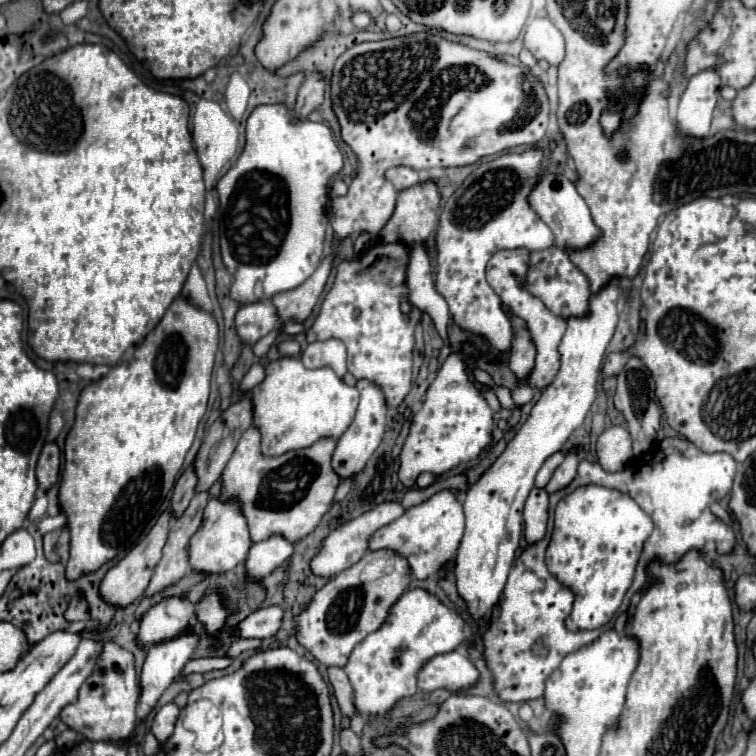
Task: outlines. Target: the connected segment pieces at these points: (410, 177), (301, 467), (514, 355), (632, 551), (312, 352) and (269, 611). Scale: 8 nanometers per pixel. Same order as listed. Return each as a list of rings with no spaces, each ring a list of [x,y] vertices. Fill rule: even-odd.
[[[395,166],[395,168],[389,168],[387,174],[385,174],[393,186],[397,190],[403,190],[403,188],[409,188],[413,184],[419,182],[419,172],[413,170],[413,168],[407,168],[407,166]]]
[[[251,426],[243,432],[231,460],[223,470],[223,488],[219,500],[237,500],[249,524],[253,542],[267,540],[271,534],[283,534],[297,542],[313,532],[321,516],[331,508],[339,476],[331,468],[331,452],[337,440],[323,438],[309,448],[293,450],[283,456],[267,458],[259,448],[259,430]]]
[[[503,304],[503,310],[509,316],[511,328],[513,328],[513,346],[509,352],[509,368],[519,382],[527,382],[527,378],[531,376],[531,372],[535,368],[535,344],[531,340],[527,324],[523,320],[519,320],[515,314],[511,314],[509,306]]]
[[[597,484],[573,490],[555,510],[555,530],[545,560],[549,572],[575,594],[573,610],[565,620],[567,630],[593,630],[615,614],[615,592],[627,592],[643,542],[653,532],[651,518],[631,500],[631,496]]]
[[[325,340],[325,342],[313,342],[301,352],[301,362],[307,368],[325,368],[329,366],[339,378],[345,376],[345,344],[341,340]]]
[[[281,606],[259,608],[253,614],[249,614],[245,620],[241,620],[235,628],[231,628],[231,636],[269,638],[279,630],[281,618],[283,618],[283,608]]]

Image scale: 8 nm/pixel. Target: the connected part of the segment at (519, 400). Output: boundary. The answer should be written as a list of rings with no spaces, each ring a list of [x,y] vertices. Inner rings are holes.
[[[517,386],[517,390],[513,392],[513,400],[515,400],[515,404],[525,404],[525,402],[529,402],[533,398],[533,390],[531,390],[531,386]]]

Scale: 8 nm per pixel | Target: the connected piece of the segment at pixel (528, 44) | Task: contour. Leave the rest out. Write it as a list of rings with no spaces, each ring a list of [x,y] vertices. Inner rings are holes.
[[[535,18],[527,24],[523,46],[537,58],[549,64],[559,64],[565,56],[565,44],[561,32],[547,18]]]

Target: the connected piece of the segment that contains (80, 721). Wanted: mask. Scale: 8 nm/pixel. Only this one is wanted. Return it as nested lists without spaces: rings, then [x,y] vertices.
[[[103,642],[103,650],[97,658],[97,664],[91,676],[81,684],[79,698],[67,704],[59,718],[65,726],[81,732],[87,740],[109,740],[119,742],[131,738],[135,732],[135,704],[139,698],[135,658],[129,650],[121,648],[115,642]]]

